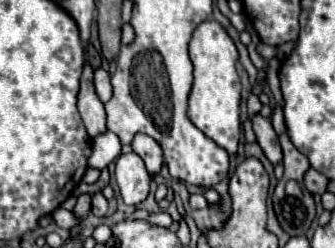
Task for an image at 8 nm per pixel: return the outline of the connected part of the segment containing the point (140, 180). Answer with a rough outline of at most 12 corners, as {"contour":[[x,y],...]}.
{"contour":[[138,154],[116,160],[116,182],[126,204],[140,204],[152,176]]}

